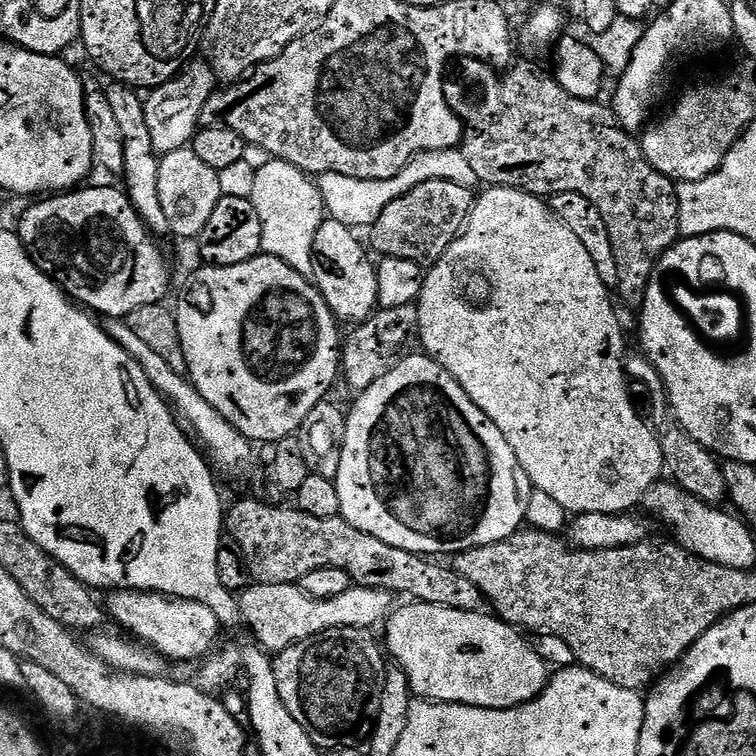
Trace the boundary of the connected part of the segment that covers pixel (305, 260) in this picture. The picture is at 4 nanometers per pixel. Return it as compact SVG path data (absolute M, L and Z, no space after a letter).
M273 159L268 166L263 166L262 169L256 170L251 202L258 210L258 218L262 218L263 251L269 256L286 262L294 270L298 270L298 274L311 277L314 238L326 219L326 209L317 181L302 169L298 169L292 164L287 164L284 160Z

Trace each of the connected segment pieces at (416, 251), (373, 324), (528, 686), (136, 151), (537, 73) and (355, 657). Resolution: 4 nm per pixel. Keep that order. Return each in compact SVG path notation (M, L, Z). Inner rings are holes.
M442 180L422 182L414 186L414 190L402 194L402 198L394 198L394 202L390 202L390 206L386 206L386 210L372 223L370 233L372 232L373 249L371 248L371 251L380 252L381 257L407 258L415 264L431 266L440 260L442 254L446 254L449 246L460 237L464 225L468 223L468 215L472 213L473 203L474 192L471 188Z
M407 304L406 306L394 306L394 310L386 310L380 308L372 313L368 319L355 325L351 329L352 332L347 333L346 339L342 344L342 380L345 380L350 387L353 388L353 393L359 394L364 392L370 386L374 386L374 382L378 382L378 378L386 378L386 374L390 374L390 370L396 364L396 361L401 359L404 347L408 344L408 339L413 339L414 333L420 326L420 310L416 304Z
M408 602L405 604L408 604L405 608L397 607L392 615L388 617L382 628L382 631L384 631L382 640L386 645L387 655L391 659L393 656L396 659L393 661L406 674L408 685L412 687L413 697L422 700L431 700L437 704L465 704L466 706L474 706L475 708L517 708L520 704L529 704L536 697L543 694L544 688L550 679L550 665L535 653L531 643L517 629L513 628L511 624L505 624L499 616L489 614L484 610L467 612L466 610L443 608L437 604L422 604L419 602Z
M112 82L109 85L104 88L104 93L106 98L110 98L110 107L114 109L118 127L122 130L122 142L126 146L126 166L122 180L123 183L128 183L126 185L128 197L136 213L144 219L149 232L157 237L164 235L167 237L170 229L166 222L166 210L162 210L162 202L158 199L160 156L154 150L154 142L150 142L150 129L146 126L144 100L137 89L130 88L126 84Z
M464 58L460 62L445 79L444 93L448 105L464 124L462 151L474 174L478 174L480 184L517 188L541 198L567 192L577 192L582 194L582 198L590 198L590 202L598 206L606 222L606 230L610 230L610 242L618 262L615 291L632 310L639 309L656 263L681 239L677 185L646 162L639 143L618 123L615 112L607 103L600 104L599 99L574 98L574 94L567 92L555 75L548 73L547 76L532 64L516 62L501 74L482 58Z
M335 628L275 653L272 664L282 702L321 750L355 745L368 711L370 716L380 703L386 652L372 635L367 628Z

